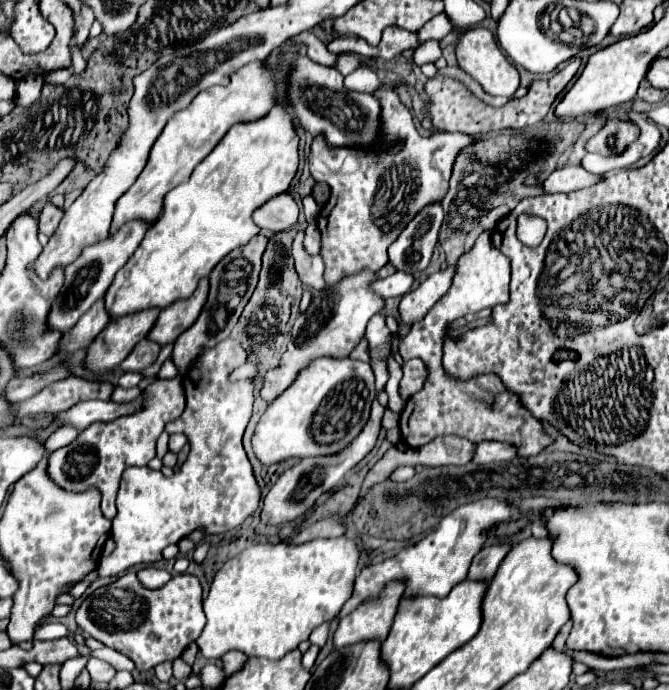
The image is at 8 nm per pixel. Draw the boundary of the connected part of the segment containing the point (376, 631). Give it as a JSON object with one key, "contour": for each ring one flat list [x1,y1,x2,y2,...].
{"contour":[[388,584,388,588,384,588,384,596,380,596,376,604,364,604,364,608,356,608,356,612,340,620,332,638,334,648,344,648,356,642,370,640,382,642,390,632,402,592,404,584]]}

